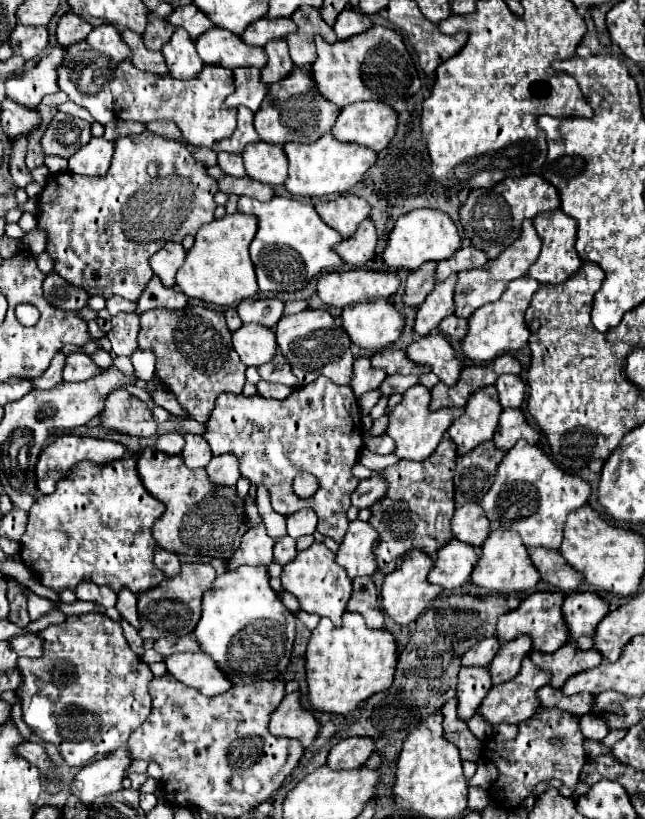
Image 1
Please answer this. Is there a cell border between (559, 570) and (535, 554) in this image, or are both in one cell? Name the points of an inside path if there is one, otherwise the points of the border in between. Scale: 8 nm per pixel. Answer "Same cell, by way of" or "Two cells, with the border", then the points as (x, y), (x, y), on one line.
Same cell, by way of (546, 561)

